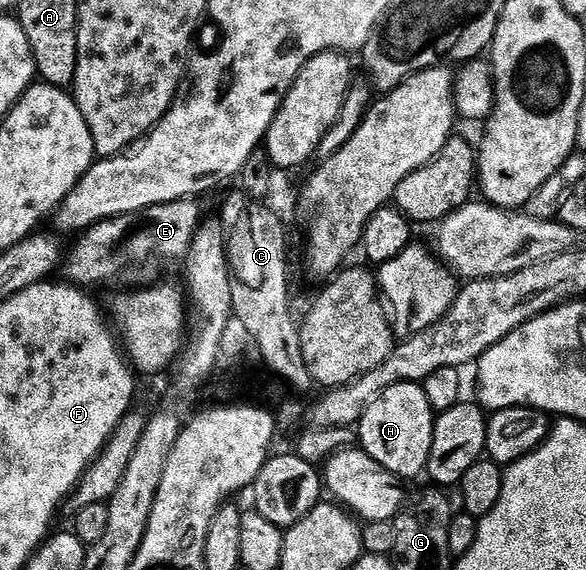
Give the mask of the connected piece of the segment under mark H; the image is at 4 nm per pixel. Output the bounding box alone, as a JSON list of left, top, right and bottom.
[356,381,435,479]

